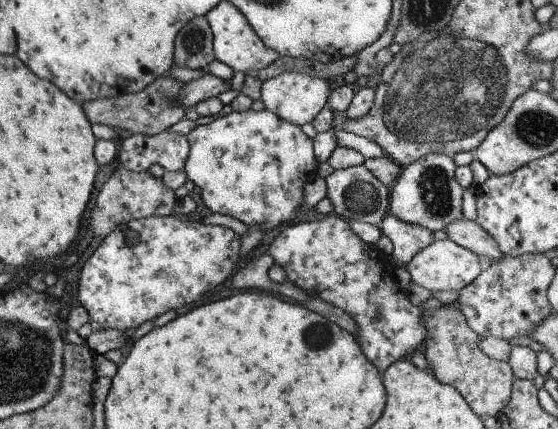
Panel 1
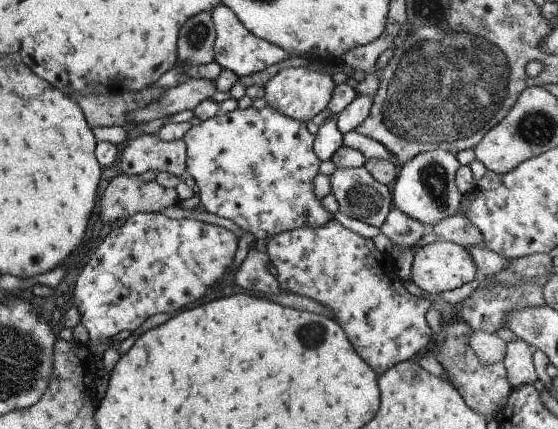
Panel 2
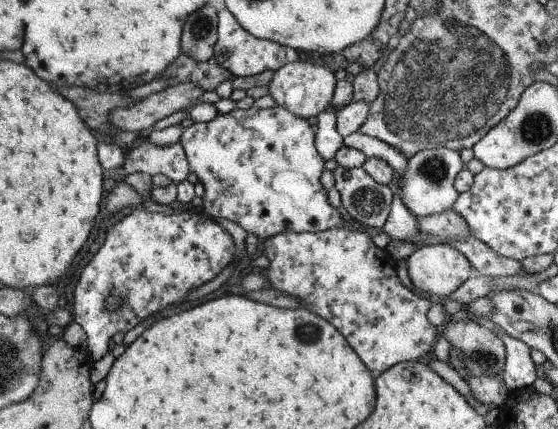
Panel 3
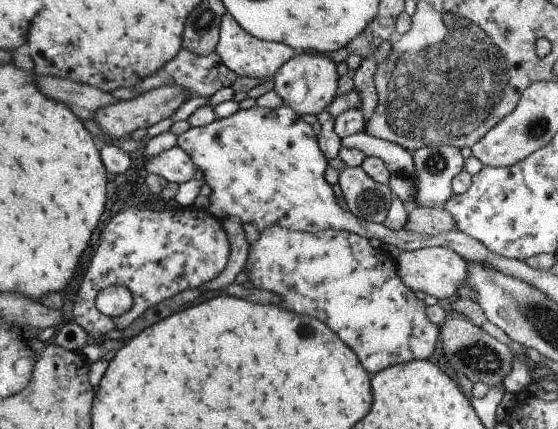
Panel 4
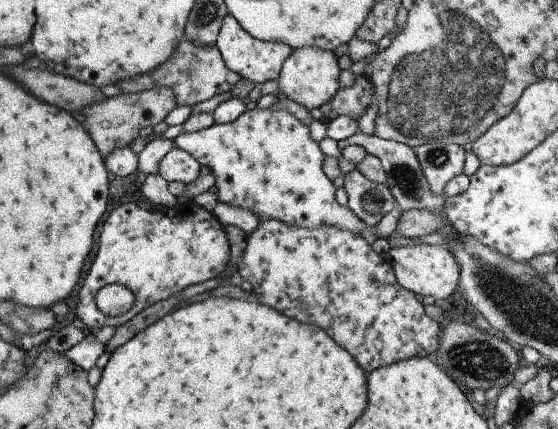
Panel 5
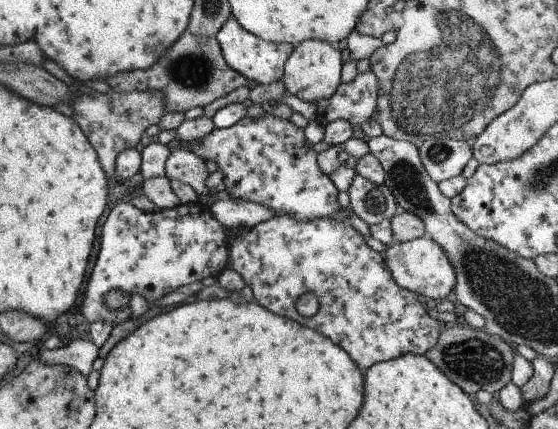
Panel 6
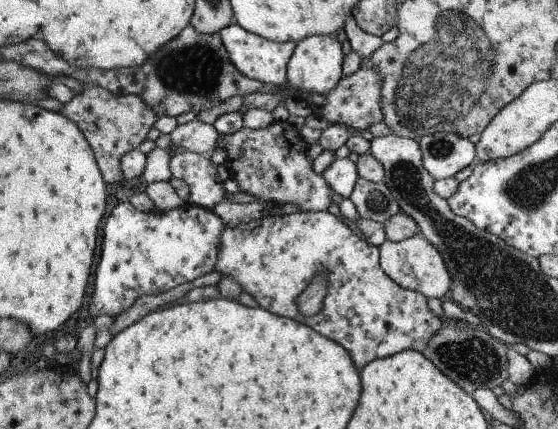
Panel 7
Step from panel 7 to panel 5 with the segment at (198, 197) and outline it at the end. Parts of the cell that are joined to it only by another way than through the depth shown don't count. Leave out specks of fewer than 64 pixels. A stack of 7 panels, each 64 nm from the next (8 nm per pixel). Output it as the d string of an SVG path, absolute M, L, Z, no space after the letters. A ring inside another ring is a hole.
M172 146L171 150L160 158L157 174L167 182L177 181L185 185L199 176L199 162L184 150Z

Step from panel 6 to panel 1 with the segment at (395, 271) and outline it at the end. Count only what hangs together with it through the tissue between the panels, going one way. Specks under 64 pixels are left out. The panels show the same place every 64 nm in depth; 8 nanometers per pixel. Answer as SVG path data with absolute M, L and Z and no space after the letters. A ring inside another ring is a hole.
M447 239L433 241L432 244L417 252L413 259L402 268L409 273L413 284L433 293L463 289L475 280L483 266L477 255Z

